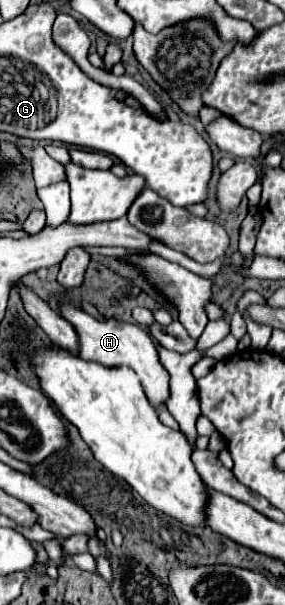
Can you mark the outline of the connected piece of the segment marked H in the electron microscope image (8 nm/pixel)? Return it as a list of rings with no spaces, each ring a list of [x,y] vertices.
[[[61,303],[59,315],[75,327],[75,333],[79,335],[79,357],[81,359],[97,361],[105,367],[119,367],[119,365],[131,367],[137,373],[151,405],[155,409],[165,405],[165,401],[169,397],[169,375],[163,369],[163,365],[159,363],[155,343],[143,327],[137,327],[135,323],[127,323],[127,321],[115,319],[115,317],[93,317],[73,303]]]

